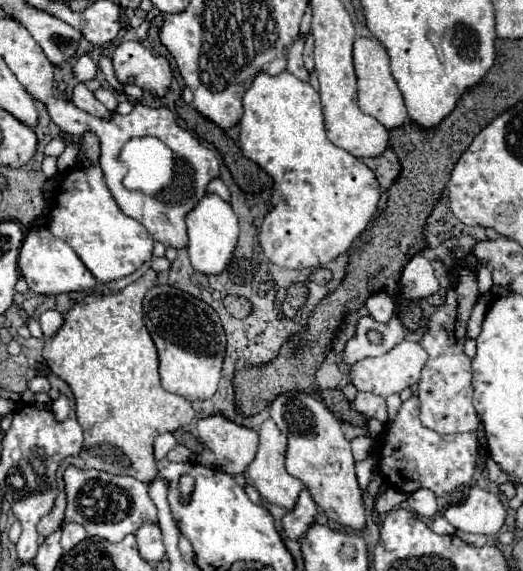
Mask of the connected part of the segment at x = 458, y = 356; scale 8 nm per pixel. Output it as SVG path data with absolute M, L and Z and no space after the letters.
M472 270L460 272L460 282L448 292L444 304L430 316L428 332L422 338L422 346L428 352L428 362L422 370L418 384L418 398L422 404L420 420L430 430L440 434L456 434L476 430L480 420L472 404L472 368L470 358L464 354L464 336L470 310L478 300L476 276Z

